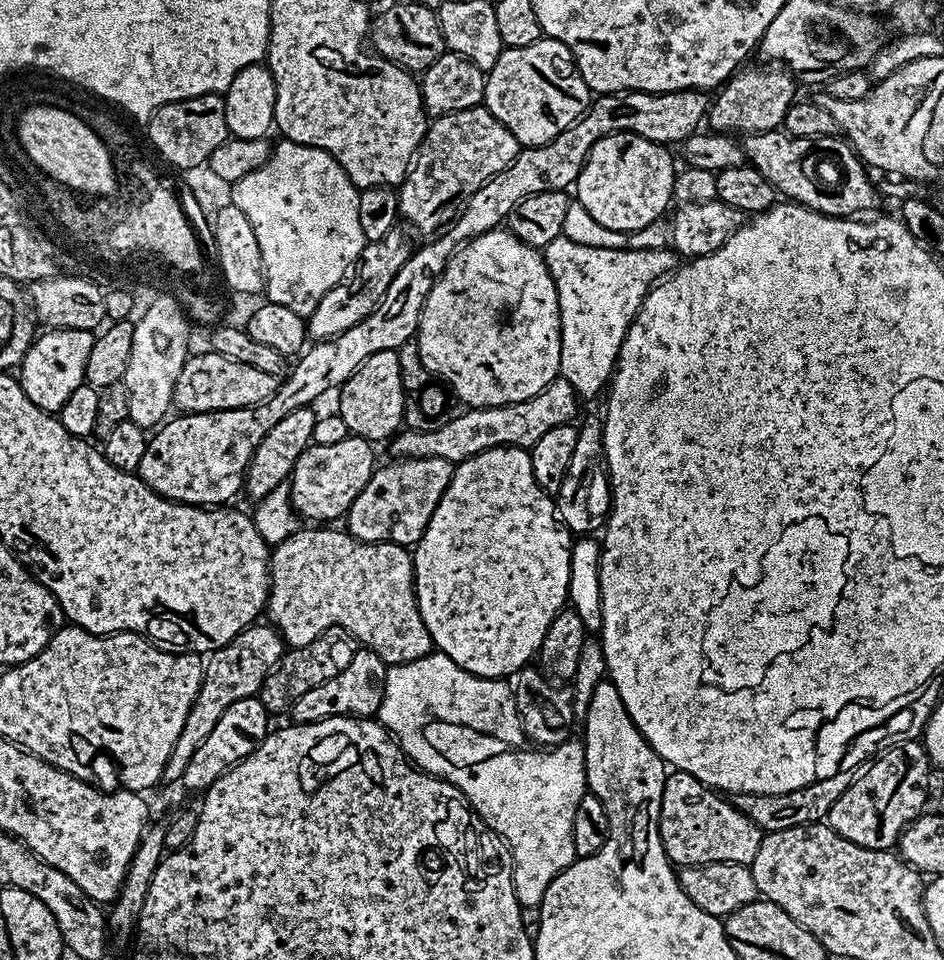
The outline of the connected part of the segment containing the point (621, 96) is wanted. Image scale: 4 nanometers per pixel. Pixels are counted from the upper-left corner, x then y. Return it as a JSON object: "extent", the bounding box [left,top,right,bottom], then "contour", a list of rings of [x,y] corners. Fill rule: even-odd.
{"extent":[138,90,709,506],"contour":[[[704,90],[617,92],[597,95],[589,104],[588,111],[571,128],[554,137],[549,144],[521,147],[520,153],[514,158],[512,165],[499,172],[494,179],[486,181],[468,199],[468,203],[460,209],[456,219],[449,227],[443,229],[435,238],[424,242],[421,248],[419,245],[408,257],[402,270],[398,270],[394,282],[390,282],[390,290],[386,290],[386,294],[376,305],[376,309],[366,318],[362,318],[362,322],[358,322],[358,326],[350,326],[350,330],[346,330],[342,334],[331,336],[328,340],[322,340],[305,347],[295,361],[295,364],[297,363],[296,369],[293,372],[291,369],[287,373],[286,379],[265,403],[251,408],[227,408],[221,412],[176,414],[176,417],[173,415],[167,422],[161,423],[151,433],[146,446],[146,454],[142,454],[142,462],[138,469],[140,479],[145,480],[159,496],[164,496],[167,500],[176,500],[180,504],[224,506],[235,501],[232,499],[244,488],[244,476],[248,473],[248,463],[254,450],[258,450],[262,438],[266,438],[266,434],[270,434],[270,430],[274,430],[274,426],[278,426],[278,422],[282,422],[282,418],[286,418],[286,414],[299,408],[315,405],[315,400],[319,396],[326,395],[331,388],[332,391],[339,389],[340,385],[352,377],[354,370],[358,370],[358,366],[362,366],[362,362],[366,362],[366,358],[370,358],[370,354],[378,354],[378,350],[398,350],[406,341],[415,337],[420,326],[422,306],[426,302],[434,282],[460,247],[473,240],[475,236],[482,235],[483,232],[499,229],[507,221],[510,210],[514,210],[517,202],[530,198],[530,194],[542,194],[546,190],[571,189],[579,178],[581,170],[584,169],[584,163],[594,146],[594,142],[606,138],[611,132],[633,132],[642,138],[654,141],[655,144],[673,146],[672,144],[677,143],[676,145],[679,145],[705,123],[709,103],[709,93]]]}

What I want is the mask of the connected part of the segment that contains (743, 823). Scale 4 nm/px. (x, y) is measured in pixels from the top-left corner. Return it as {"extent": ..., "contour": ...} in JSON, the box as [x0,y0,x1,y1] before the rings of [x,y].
{"extent":[660,771,762,866],"contour":[[[669,771],[664,778],[662,790],[662,806],[660,807],[660,837],[668,859],[676,866],[690,864],[713,864],[714,862],[734,862],[735,864],[751,865],[754,854],[758,854],[758,846],[762,839],[760,828],[746,818],[727,799],[720,798],[721,793],[711,790],[701,783],[700,777],[685,772]]]}

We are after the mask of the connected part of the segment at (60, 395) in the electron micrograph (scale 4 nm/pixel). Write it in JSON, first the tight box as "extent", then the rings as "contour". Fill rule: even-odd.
{"extent":[18,328,96,413],"contour":[[[48,328],[41,331],[18,366],[18,379],[26,398],[43,412],[59,413],[66,398],[70,398],[70,394],[84,383],[86,358],[90,358],[90,346],[94,346],[95,341],[96,336],[86,330]]]}

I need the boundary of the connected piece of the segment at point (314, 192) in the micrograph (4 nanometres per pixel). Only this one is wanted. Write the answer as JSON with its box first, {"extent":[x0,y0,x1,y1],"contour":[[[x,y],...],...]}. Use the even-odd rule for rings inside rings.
{"extent":[230,140,366,318],"contour":[[[284,140],[280,142],[280,145],[278,143],[275,145],[272,157],[258,170],[254,170],[254,174],[246,174],[246,178],[242,178],[236,184],[231,185],[230,192],[232,192],[231,203],[236,204],[238,210],[242,210],[242,214],[246,214],[246,218],[250,218],[250,226],[254,226],[254,238],[258,238],[258,250],[262,250],[265,275],[264,292],[266,293],[267,303],[287,306],[289,310],[294,310],[294,314],[305,318],[311,316],[312,311],[318,306],[318,302],[322,302],[324,295],[335,284],[341,283],[349,275],[350,269],[359,260],[360,252],[364,249],[366,241],[362,234],[362,225],[358,223],[360,192],[356,185],[350,182],[346,170],[342,170],[342,166],[338,166],[338,162],[326,150],[311,148],[293,140]]]}

